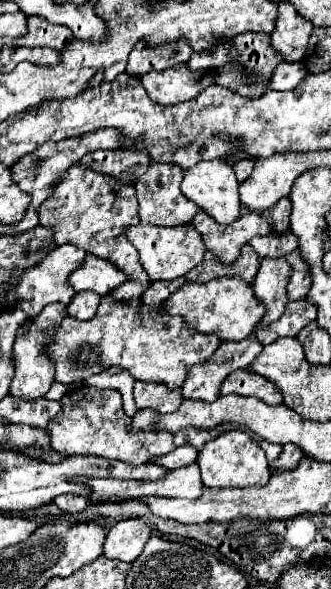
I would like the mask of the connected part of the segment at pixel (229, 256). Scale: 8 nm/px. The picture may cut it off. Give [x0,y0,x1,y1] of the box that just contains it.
[191,211,271,265]

